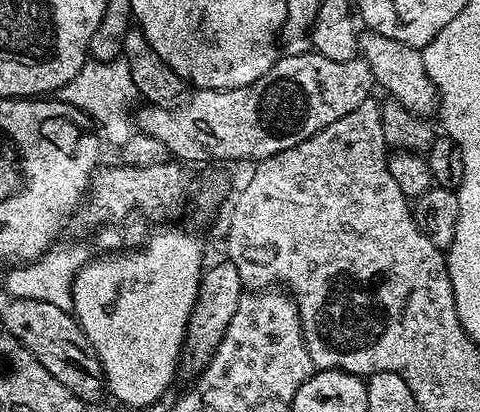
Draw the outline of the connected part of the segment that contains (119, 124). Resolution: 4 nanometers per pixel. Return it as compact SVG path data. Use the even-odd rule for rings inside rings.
M90 59L81 67L79 74L75 74L75 78L71 78L71 82L67 82L67 86L61 88L59 98L93 117L103 133L106 145L114 144L114 149L120 150L127 142L127 138L133 136L135 131L133 111L139 97L135 90L135 82L131 82L131 70L127 70L125 59L111 62Z

